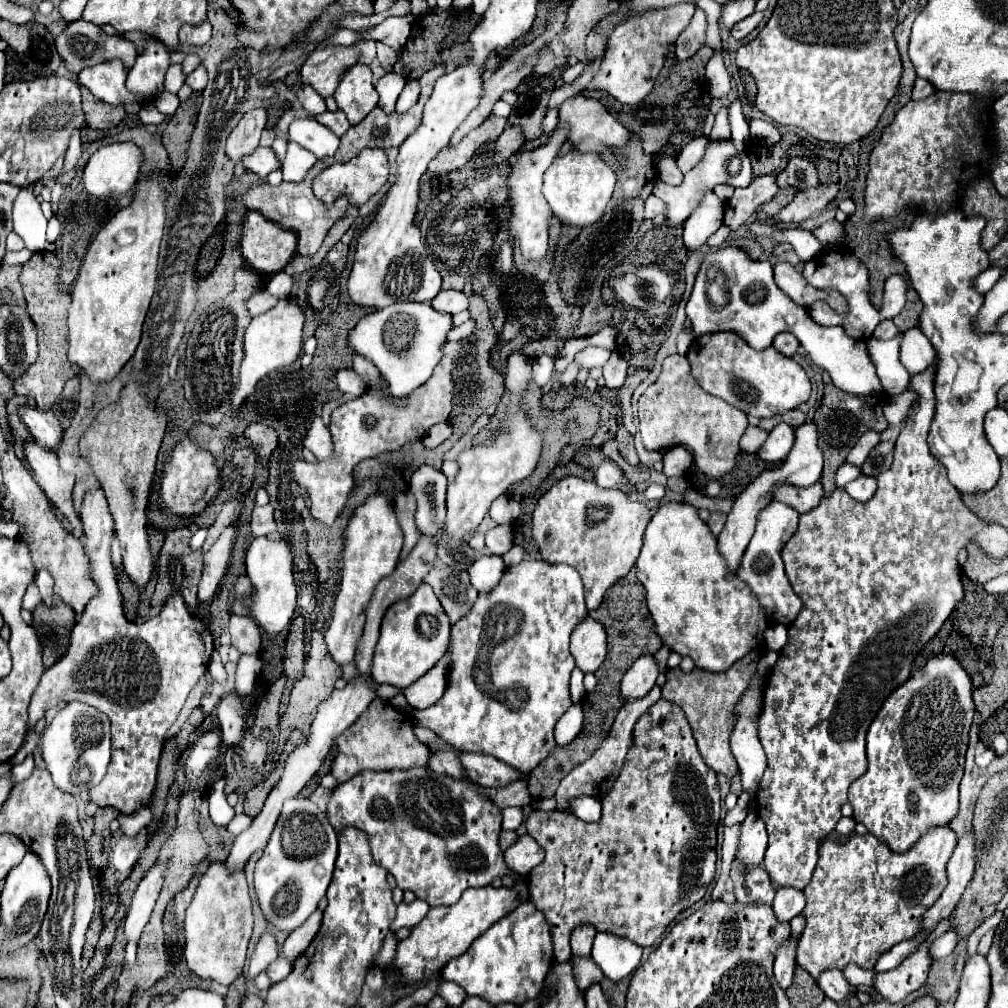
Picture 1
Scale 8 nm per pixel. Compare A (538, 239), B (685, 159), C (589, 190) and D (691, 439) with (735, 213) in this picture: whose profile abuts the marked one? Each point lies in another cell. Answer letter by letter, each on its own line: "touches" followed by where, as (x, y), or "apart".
A: apart
B: apart
C: apart
D: apart

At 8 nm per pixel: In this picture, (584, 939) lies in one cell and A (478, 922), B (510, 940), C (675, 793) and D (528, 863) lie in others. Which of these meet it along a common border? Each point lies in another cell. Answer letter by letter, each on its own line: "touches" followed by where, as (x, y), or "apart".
A: apart
B: apart
C: touches (574, 929)
D: apart

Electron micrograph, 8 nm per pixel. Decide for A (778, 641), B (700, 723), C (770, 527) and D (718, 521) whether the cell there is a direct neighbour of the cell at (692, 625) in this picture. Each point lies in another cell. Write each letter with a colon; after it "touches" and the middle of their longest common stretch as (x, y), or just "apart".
A: touches (763, 636)
B: touches (731, 664)
C: touches (753, 596)
D: touches (710, 530)

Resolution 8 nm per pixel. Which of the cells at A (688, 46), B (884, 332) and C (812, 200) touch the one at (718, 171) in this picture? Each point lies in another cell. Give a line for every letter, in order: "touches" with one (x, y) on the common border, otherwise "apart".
A: apart
B: apart
C: apart

